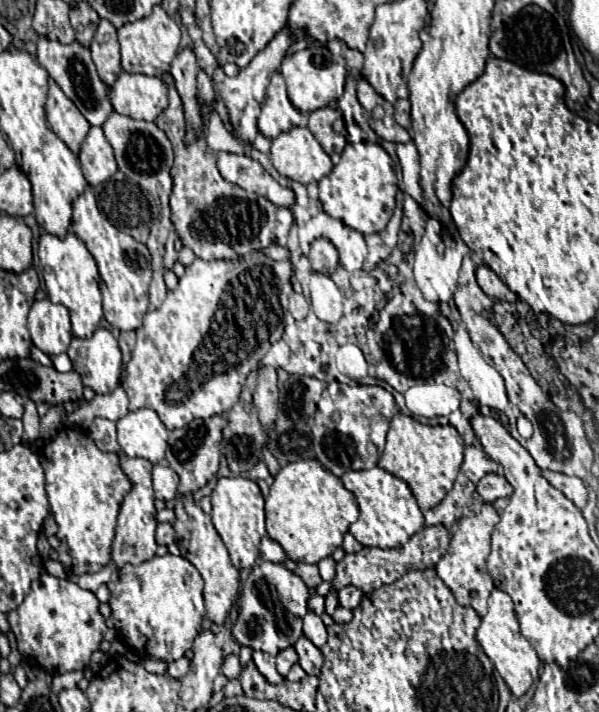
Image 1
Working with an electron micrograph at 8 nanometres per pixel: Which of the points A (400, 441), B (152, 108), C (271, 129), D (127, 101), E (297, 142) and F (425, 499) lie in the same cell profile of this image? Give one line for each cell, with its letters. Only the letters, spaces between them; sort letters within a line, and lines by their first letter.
A F
B D
C
E

